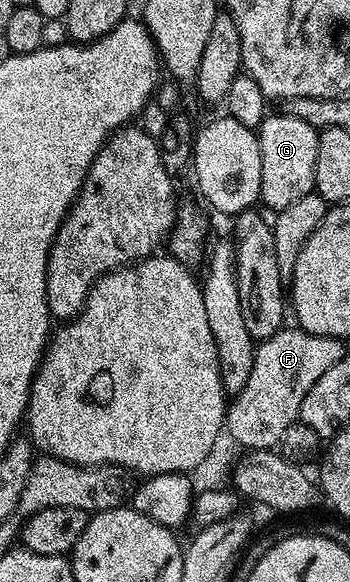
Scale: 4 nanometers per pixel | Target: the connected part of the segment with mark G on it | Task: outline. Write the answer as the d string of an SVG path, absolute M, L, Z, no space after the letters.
M265 114L258 128L262 155L262 179L259 202L273 207L278 213L284 207L294 205L302 197L313 194L316 185L318 161L318 137L320 131L296 115Z

